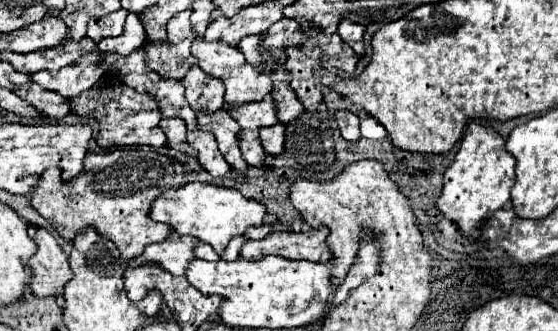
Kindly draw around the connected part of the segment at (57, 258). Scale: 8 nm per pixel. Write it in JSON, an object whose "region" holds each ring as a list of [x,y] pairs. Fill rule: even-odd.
{"region":[[[35,227],[33,241],[37,243],[37,251],[29,259],[29,267],[33,271],[31,291],[39,297],[59,297],[63,293],[63,285],[73,277],[67,255],[63,253],[55,237],[43,227]],[[51,247],[53,251],[49,251]]]}

